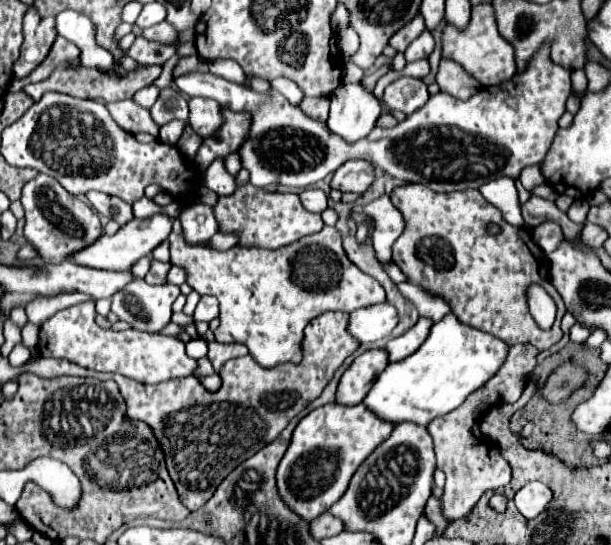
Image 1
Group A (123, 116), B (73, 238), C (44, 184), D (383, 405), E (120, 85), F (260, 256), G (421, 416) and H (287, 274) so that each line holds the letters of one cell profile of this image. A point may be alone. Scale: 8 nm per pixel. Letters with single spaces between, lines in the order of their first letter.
A
B C
D G
E
F H

